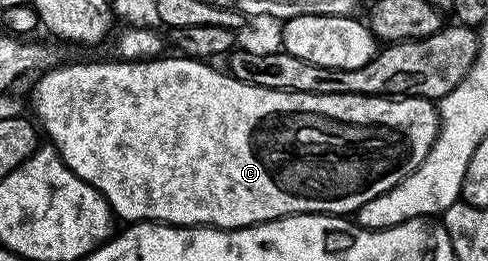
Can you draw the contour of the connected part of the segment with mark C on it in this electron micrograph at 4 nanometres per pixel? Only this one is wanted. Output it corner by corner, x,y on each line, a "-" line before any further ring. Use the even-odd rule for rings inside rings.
188,55
139,61
89,61
86,65
61,65
42,72
33,85
33,109
40,128
50,137
52,148
73,174
95,187
105,196
114,214
125,223
151,221
182,227
212,227
215,229
246,229
264,221
280,217
294,217
297,213
327,213
330,215
356,214
363,203
393,189
407,175
423,163
437,138
437,105
422,97
364,97
363,95
315,95
275,91
249,81
240,81
228,72
213,69
208,60
197,60

